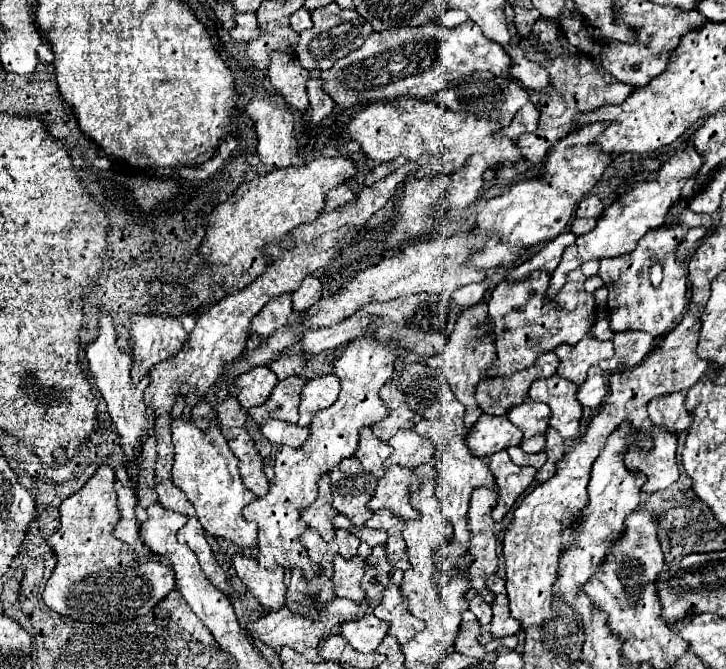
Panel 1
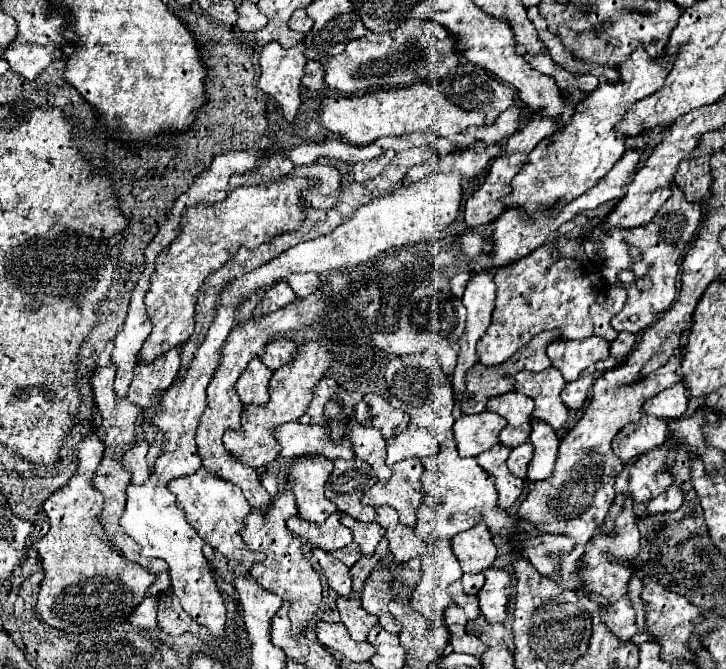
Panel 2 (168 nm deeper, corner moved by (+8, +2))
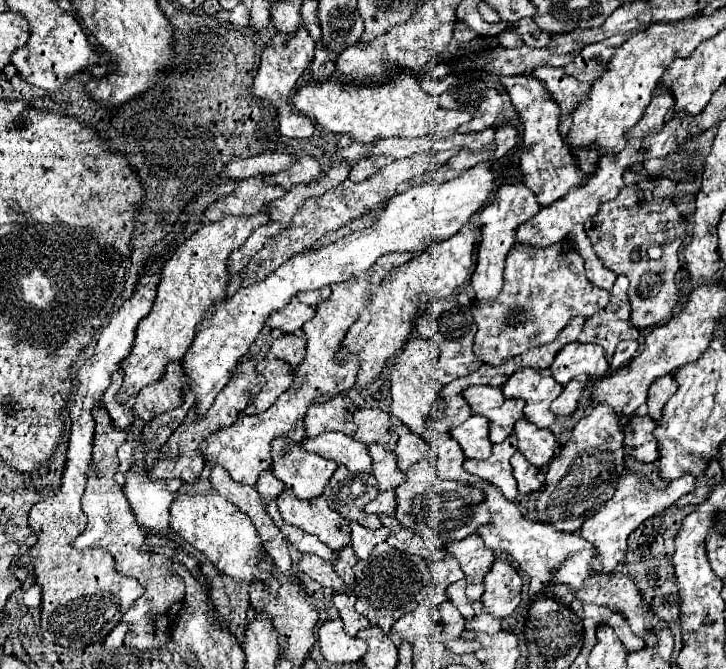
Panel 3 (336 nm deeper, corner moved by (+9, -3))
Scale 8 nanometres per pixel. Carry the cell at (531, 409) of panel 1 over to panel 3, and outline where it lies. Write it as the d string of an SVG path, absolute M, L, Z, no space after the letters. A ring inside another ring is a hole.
M469 386L463 390L463 398L473 414L483 414L489 420L489 440L493 444L509 438L515 422L523 416L525 402L505 398L501 388L495 386Z

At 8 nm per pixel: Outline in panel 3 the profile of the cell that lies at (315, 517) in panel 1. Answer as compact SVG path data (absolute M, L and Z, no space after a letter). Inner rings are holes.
M277 438L271 446L271 454L273 474L285 484L285 488L293 488L301 500L311 500L323 494L337 464L319 454L305 452L301 444L291 444L285 454L281 454L281 446L287 446L287 438Z

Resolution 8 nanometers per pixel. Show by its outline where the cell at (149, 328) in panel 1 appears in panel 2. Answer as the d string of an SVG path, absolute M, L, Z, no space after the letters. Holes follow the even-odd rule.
M170 349L156 361L138 361L132 383L128 387L128 399L138 407L152 405L152 395L158 389L168 389L180 369L180 351Z

